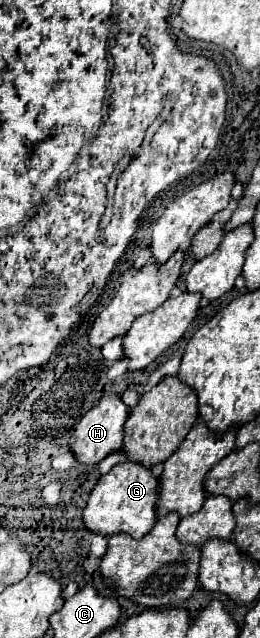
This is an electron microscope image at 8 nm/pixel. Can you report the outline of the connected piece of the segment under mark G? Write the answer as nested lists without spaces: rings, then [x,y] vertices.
[[[123,462],[113,466],[111,472],[103,474],[97,482],[97,486],[91,492],[91,498],[83,510],[83,522],[87,530],[97,534],[117,534],[127,532],[133,538],[143,538],[151,526],[157,522],[157,498],[161,482],[153,474],[151,468],[139,464],[139,462]]]

